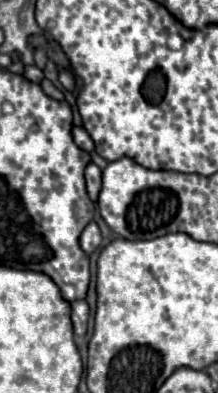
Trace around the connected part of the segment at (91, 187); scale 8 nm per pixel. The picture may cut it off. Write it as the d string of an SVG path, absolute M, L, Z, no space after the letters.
M88 164L86 168L86 190L90 200L98 200L98 192L100 192L100 168L96 164Z

